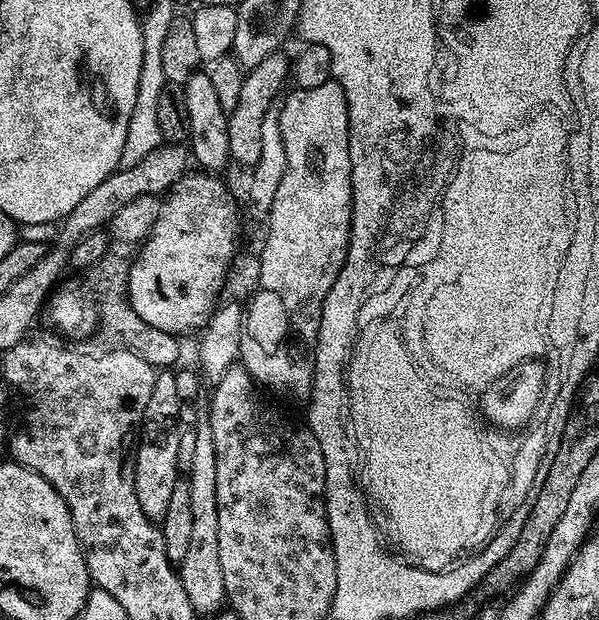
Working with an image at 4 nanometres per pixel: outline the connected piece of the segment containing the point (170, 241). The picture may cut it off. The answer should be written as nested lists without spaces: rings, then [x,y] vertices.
[[[191,171],[177,182],[174,187],[162,198],[159,214],[151,228],[151,234],[141,242],[138,246],[131,270],[128,275],[128,293],[127,297],[131,301],[133,311],[137,313],[149,325],[155,327],[158,331],[170,333],[174,335],[182,335],[181,333],[191,333],[194,329],[202,330],[211,316],[214,315],[217,302],[220,300],[219,292],[223,289],[223,280],[228,280],[231,272],[231,260],[235,258],[237,252],[237,244],[235,245],[235,229],[237,233],[237,225],[231,220],[234,219],[235,213],[231,210],[231,197],[227,194],[227,189],[218,181],[218,176],[212,175],[207,171]]]

